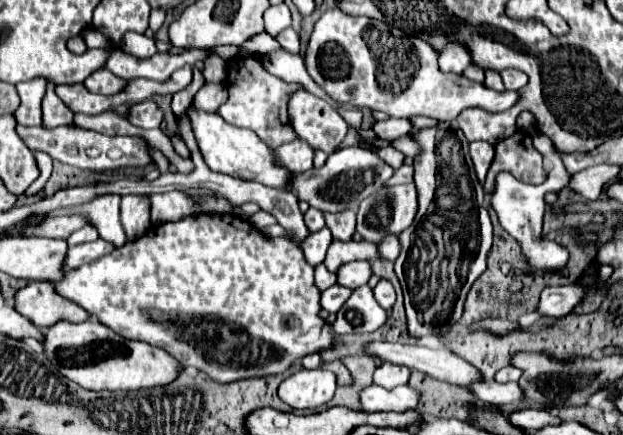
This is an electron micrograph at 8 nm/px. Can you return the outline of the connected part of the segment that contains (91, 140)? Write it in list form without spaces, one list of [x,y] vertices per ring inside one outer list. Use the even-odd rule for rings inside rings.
[[[17,125],[17,133],[31,151],[45,151],[51,155],[51,159],[57,159],[61,163],[67,163],[79,169],[107,171],[117,167],[145,167],[153,163],[149,153],[149,143],[143,137],[109,137],[97,131],[81,129],[77,125],[63,125],[55,129]]]

